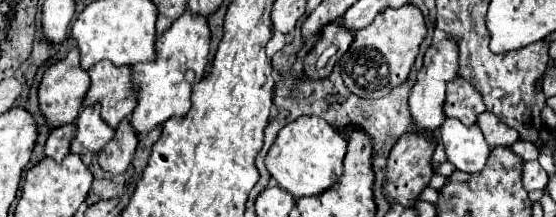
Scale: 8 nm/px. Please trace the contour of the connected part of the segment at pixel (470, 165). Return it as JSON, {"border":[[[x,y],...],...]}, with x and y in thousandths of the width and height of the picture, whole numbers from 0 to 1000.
{"border":[[[800,548],[790,594],[804,733],[836,797],[862,797],[883,705],[879,659],[858,576],[833,576],[826,548]]]}

